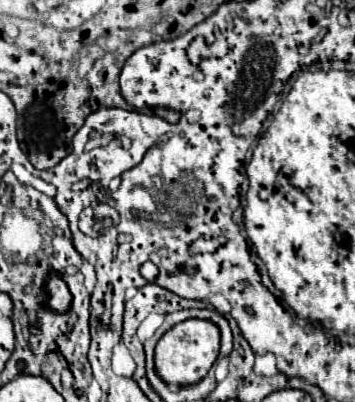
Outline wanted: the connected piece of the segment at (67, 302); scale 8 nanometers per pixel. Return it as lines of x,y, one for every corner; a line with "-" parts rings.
48,273
48,281
44,283
44,293
46,293
46,309
52,309
56,313
66,313
72,307
72,293
66,285
66,281
56,273

